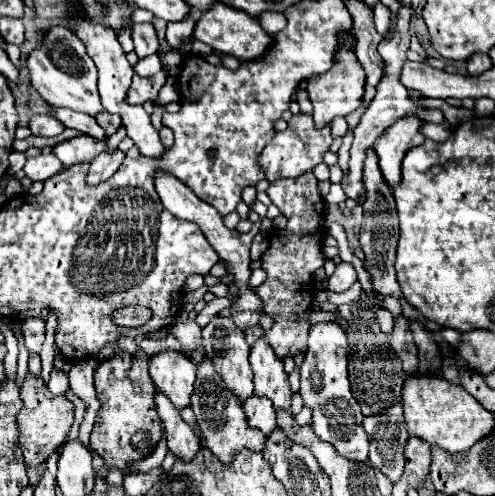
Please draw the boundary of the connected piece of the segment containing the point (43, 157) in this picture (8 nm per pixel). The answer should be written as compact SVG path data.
M40 154L36 158L28 158L24 164L24 172L30 180L48 180L54 172L62 172L62 164L54 154Z

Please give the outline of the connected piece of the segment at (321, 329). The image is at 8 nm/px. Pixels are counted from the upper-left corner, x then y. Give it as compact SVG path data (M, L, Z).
M318 322L308 330L308 350L300 366L300 394L304 404L314 410L312 426L316 436L332 442L334 448L354 462L364 462L368 458L368 436L360 426L364 416L358 402L352 396L348 382L348 334L340 324Z

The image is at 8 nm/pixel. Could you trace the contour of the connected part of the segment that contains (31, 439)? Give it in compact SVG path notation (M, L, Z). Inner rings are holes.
M26 374L22 386L20 386L20 396L22 396L22 410L18 414L18 426L20 426L20 448L24 452L24 460L28 466L36 466L40 462L44 462L50 452L54 452L54 448L58 448L66 436L68 430L72 426L74 420L74 404L62 394L62 396L54 396L40 374Z

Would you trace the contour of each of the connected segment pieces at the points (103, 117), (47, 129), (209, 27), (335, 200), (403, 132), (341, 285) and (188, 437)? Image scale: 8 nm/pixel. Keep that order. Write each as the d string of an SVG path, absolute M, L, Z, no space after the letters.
M100 112L96 114L96 122L106 130L106 134L114 134L118 130L118 116L114 114L108 114L108 112Z
M46 114L32 116L28 128L32 130L34 136L56 136L64 130L64 126L58 120L54 120L52 116L46 116Z
M222 2L214 4L210 10L206 10L200 20L196 22L194 28L194 40L200 40L204 44L208 44L210 48L214 48L216 52L224 52L224 54L232 54L238 60L256 60L258 56L262 56L262 52L270 46L272 36L262 32L260 24L256 18L248 16L246 12L238 12L236 8L230 8Z
M331 184L330 192L324 197L327 205L342 204L346 201L347 197L342 189L341 184Z
M408 112L402 118L398 118L398 122L394 122L390 128L386 128L374 144L382 166L382 174L386 176L386 182L392 188L400 182L400 162L406 150L424 142L424 136L420 132L422 124L424 120L418 118L416 112Z
M338 264L334 274L328 278L328 290L330 292L346 292L356 282L356 270L352 264Z
M156 392L156 410L158 410L158 416L160 416L162 426L164 426L168 448L176 456L190 460L200 448L200 438L192 432L190 424L182 420L178 408L162 392Z

